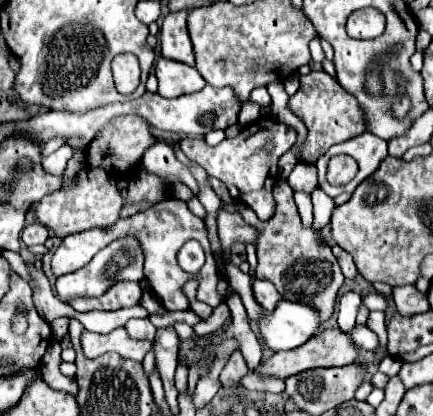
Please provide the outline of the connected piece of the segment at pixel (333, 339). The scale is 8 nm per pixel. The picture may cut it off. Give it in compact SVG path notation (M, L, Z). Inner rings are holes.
M323 329L317 335L313 335L311 341L307 341L303 347L297 347L295 351L273 353L265 363L259 365L257 373L275 375L275 377L287 379L291 375L297 375L297 373L303 373L303 371L315 369L315 367L343 367L343 365L351 365L351 363L355 363L357 357L359 357L359 349L355 347L355 343L353 343L349 333L345 333L341 329Z

